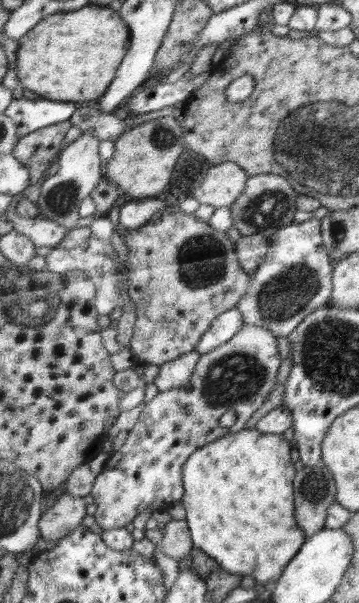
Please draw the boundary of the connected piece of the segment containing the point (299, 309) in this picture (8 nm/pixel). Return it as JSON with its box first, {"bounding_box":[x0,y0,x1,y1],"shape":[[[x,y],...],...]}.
{"bounding_box":[236,219,332,337],"shape":[[[320,219],[291,223],[269,237],[269,250],[251,277],[251,286],[236,306],[247,324],[262,326],[275,337],[288,337],[309,314],[329,304],[332,260],[323,244]]]}

